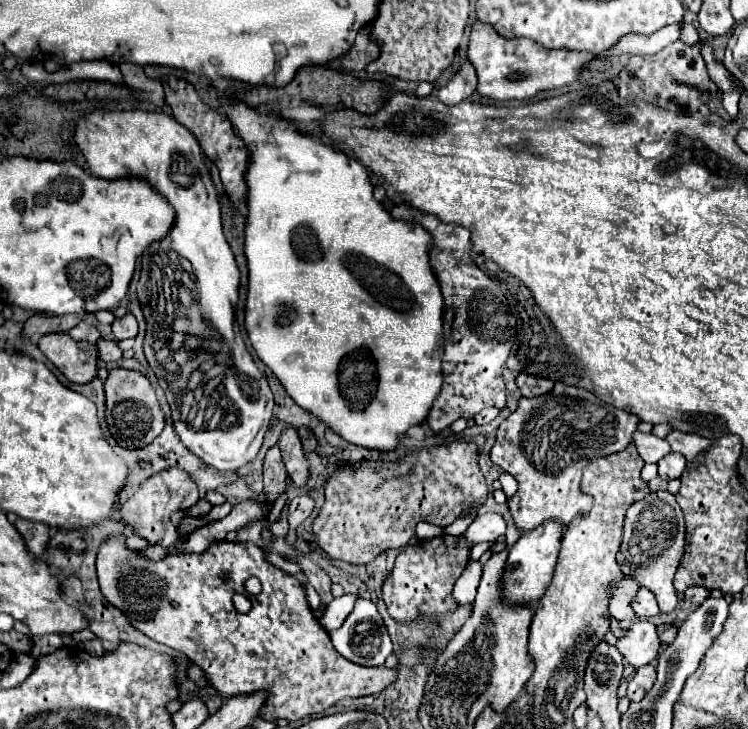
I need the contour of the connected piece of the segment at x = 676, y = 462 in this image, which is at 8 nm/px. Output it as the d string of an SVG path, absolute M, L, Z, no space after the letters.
M667 453L659 463L659 477L661 479L679 479L685 469L685 459L679 453Z

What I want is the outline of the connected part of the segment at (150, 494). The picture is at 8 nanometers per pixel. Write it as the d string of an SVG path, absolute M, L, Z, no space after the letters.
M167 469L165 473L159 473L157 477L145 481L145 485L141 485L141 489L123 505L121 521L133 535L145 539L149 547L161 545L163 549L167 549L179 537L175 525L171 523L171 513L175 513L181 507L195 505L197 499L199 499L197 485L191 481L191 477L181 473L181 469Z

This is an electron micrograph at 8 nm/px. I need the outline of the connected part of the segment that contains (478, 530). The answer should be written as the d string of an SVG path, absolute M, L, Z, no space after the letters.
M485 513L485 515L477 515L473 519L473 523L465 531L465 539L473 547L473 545L479 545L479 543L495 541L503 533L505 533L503 517L499 513Z

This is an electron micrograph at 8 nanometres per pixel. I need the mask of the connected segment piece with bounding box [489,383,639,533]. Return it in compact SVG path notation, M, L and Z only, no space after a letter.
M557 383L553 391L547 393L545 397L535 399L521 397L519 407L499 425L495 445L491 447L489 453L493 465L513 475L519 483L517 493L507 499L515 527L527 533L543 525L545 521L557 521L559 525L563 525L563 529L567 529L575 517L585 517L591 509L591 501L579 491L583 467L593 459L591 455L611 455L625 449L631 443L631 435L637 431L637 423L639 417L633 417L623 409L603 403L589 391L567 387L561 383Z

